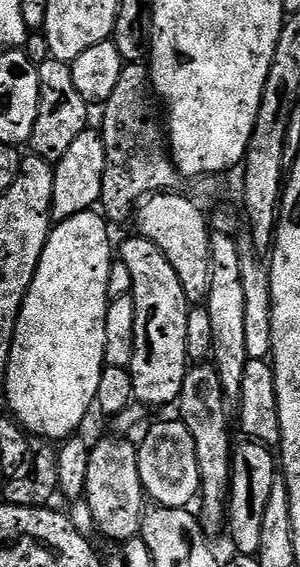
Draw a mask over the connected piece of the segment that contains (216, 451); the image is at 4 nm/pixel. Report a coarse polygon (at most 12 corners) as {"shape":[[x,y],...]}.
{"shape":[[189,368],[176,403],[199,461],[198,518],[225,516],[232,444],[215,368]]}

